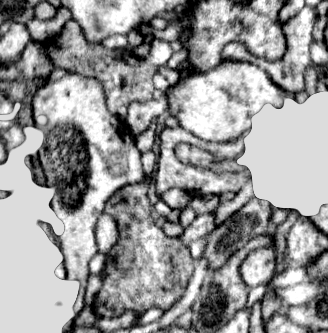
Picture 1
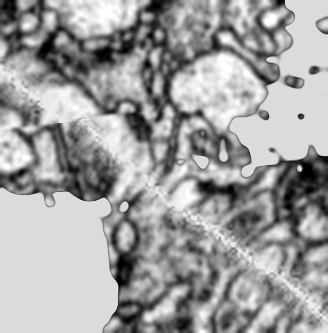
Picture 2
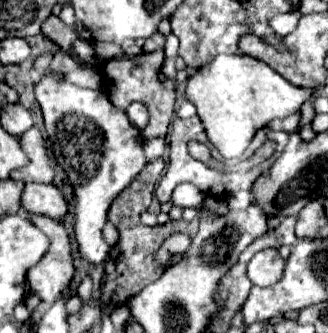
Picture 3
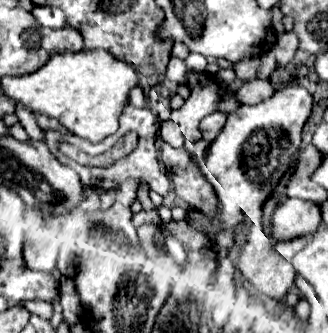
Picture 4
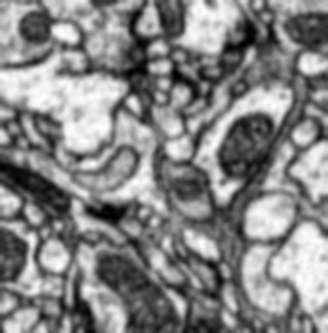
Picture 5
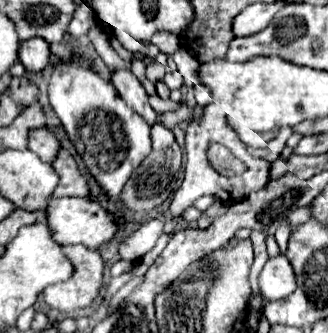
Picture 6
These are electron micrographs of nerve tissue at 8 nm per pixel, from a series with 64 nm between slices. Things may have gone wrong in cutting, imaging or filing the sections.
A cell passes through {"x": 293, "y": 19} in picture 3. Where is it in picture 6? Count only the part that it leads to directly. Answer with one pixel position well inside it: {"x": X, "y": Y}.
{"x": 253, "y": 20}

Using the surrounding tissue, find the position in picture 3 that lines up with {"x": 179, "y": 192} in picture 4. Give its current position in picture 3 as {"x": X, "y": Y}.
{"x": 147, "y": 199}

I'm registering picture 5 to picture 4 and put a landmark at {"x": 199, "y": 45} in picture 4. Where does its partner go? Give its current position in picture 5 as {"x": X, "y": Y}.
{"x": 179, "y": 36}

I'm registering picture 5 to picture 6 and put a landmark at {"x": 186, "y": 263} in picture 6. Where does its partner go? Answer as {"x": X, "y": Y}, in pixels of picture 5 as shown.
{"x": 149, "y": 269}

